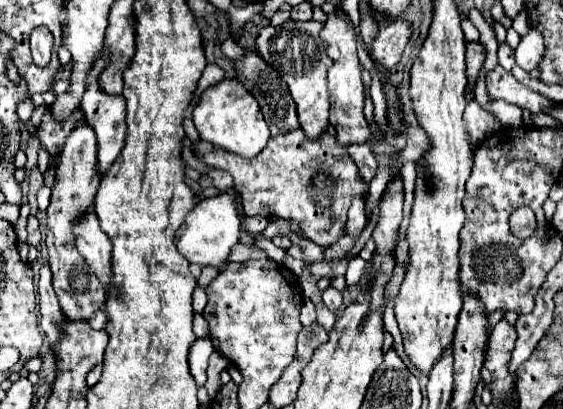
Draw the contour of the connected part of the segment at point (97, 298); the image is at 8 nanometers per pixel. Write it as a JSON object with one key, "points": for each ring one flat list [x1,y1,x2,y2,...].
{"points":[[88,125,76,127,76,131,68,135,68,143,64,143,64,151,60,151,56,183,52,187,52,199,46,209,46,215,48,215,46,247,50,255,48,263,52,269,56,297,60,301,62,313,68,319,84,319,84,321,90,321,92,315,106,301,106,289,102,287,98,277,90,271,84,257,76,251,74,235,72,235,72,221,90,209,90,205,94,203,96,189,100,185,100,173,96,169,96,151,98,151,96,135]]}

